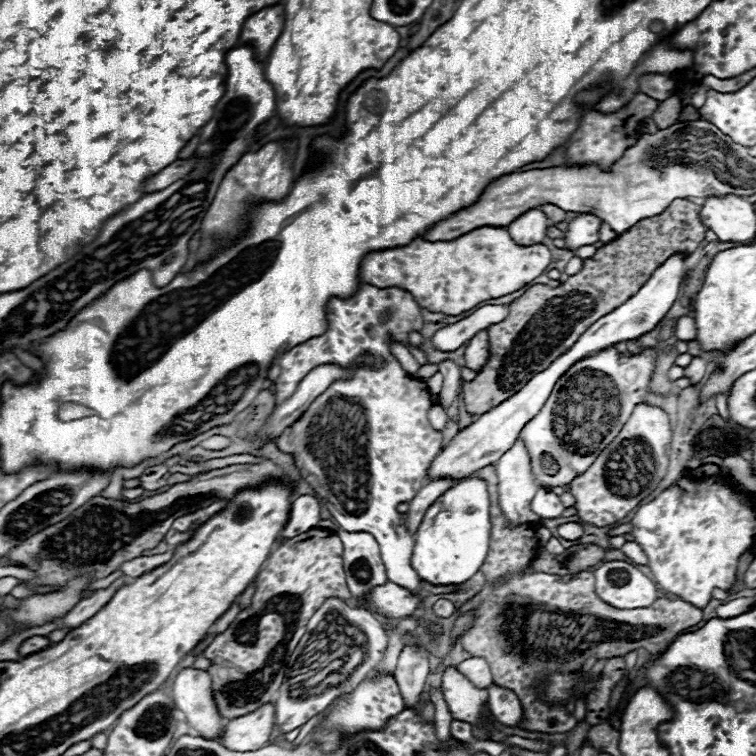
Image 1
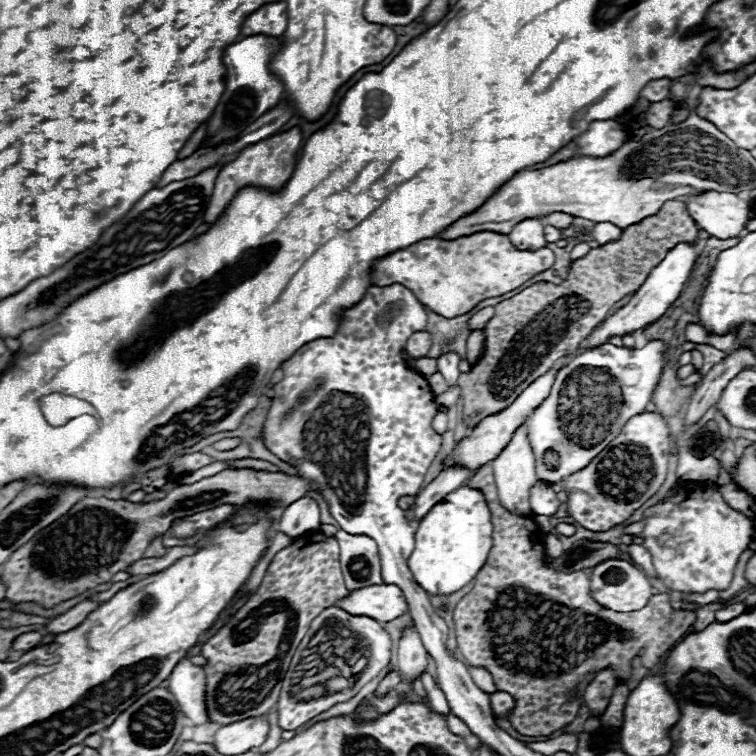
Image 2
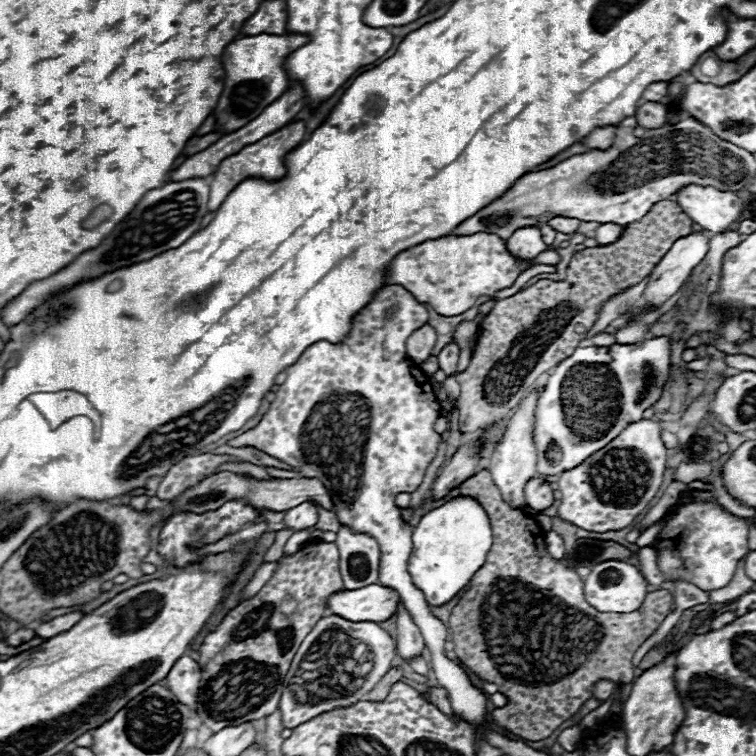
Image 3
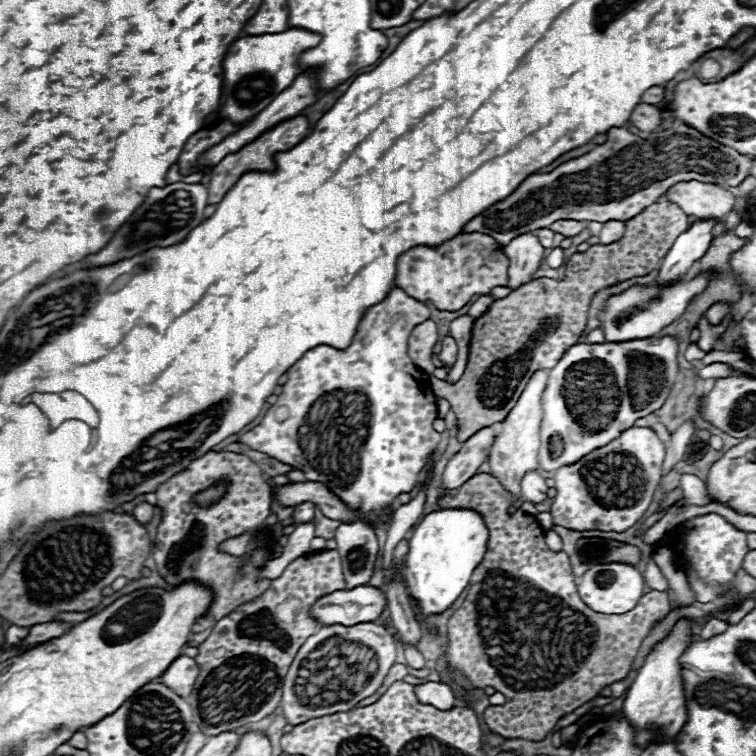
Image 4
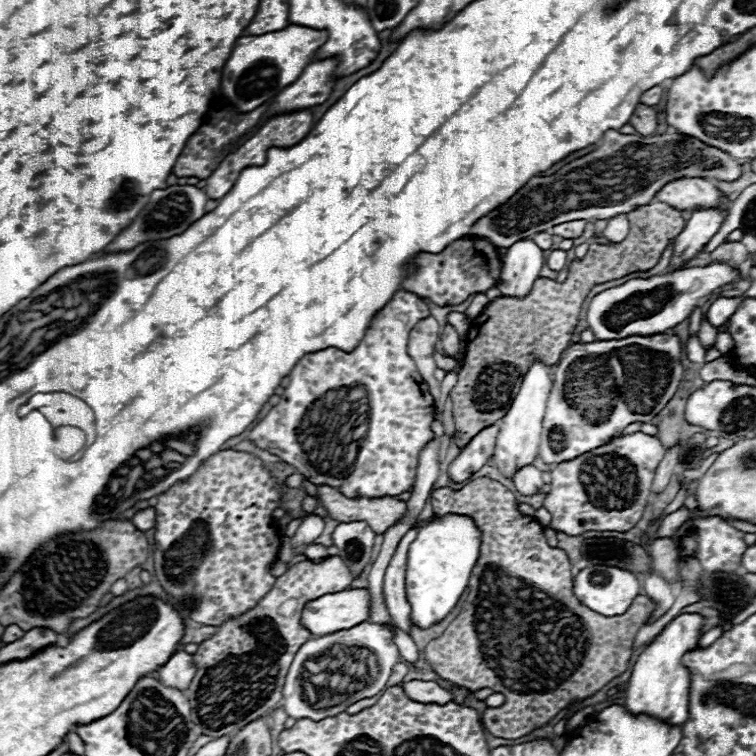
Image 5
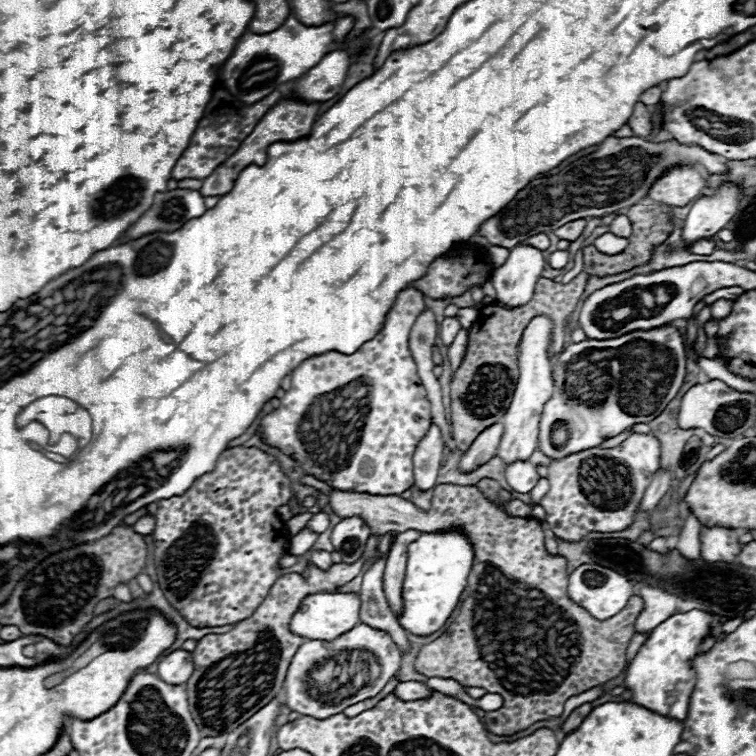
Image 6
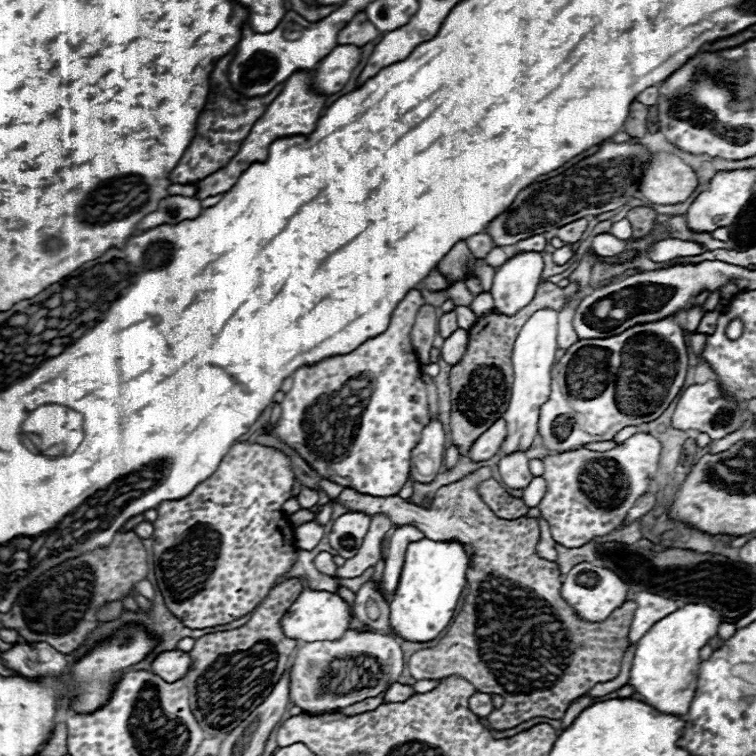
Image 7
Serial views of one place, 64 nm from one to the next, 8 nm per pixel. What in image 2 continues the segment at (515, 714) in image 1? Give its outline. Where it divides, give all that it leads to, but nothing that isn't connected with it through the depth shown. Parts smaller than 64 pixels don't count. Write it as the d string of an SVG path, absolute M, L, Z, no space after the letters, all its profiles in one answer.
M492 692L490 700L492 700L492 712L496 714L496 718L508 718L508 714L516 704L514 698L508 696L508 692Z

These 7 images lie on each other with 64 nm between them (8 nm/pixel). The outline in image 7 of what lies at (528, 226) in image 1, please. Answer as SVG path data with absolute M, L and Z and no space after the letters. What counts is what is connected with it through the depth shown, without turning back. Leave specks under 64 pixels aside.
M518 252L508 258L494 274L492 296L494 308L500 314L512 316L520 308L528 306L540 284L544 260L540 252Z

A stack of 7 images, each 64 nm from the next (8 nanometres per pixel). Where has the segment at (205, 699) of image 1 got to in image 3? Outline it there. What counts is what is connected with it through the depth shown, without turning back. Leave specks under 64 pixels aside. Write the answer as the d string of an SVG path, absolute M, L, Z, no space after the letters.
M182 656L180 660L176 660L172 670L164 678L166 688L170 692L174 692L174 696L182 704L186 704L192 712L196 712L196 696L198 696L198 688L200 688L200 676L202 676L200 664L188 656Z

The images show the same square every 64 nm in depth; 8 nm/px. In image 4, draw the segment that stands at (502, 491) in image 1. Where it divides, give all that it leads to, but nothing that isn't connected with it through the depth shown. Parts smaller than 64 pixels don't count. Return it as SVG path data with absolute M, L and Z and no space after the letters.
M540 370L532 376L528 386L524 388L520 400L508 414L508 418L502 422L502 432L498 434L496 442L490 450L490 468L492 476L516 498L522 500L520 494L520 480L526 472L538 470L538 446L540 446L540 420L542 420L542 392L548 382L548 370Z

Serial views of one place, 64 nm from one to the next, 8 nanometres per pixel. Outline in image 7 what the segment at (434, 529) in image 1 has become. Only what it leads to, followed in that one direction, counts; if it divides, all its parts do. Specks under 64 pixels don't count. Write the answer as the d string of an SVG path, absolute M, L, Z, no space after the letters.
M422 538L408 544L400 584L394 598L390 600L390 624L398 636L414 642L436 638L454 616L454 608L466 586L466 570L468 554L456 540L438 542Z

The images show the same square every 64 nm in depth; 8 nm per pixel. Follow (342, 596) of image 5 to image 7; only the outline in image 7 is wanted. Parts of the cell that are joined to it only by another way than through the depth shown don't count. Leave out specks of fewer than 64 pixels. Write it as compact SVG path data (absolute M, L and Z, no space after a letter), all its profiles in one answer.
M304 590L300 598L290 606L286 616L282 618L282 630L288 638L300 640L300 642L314 642L314 640L336 640L350 628L352 616L350 606L338 596L330 592L318 592L318 590Z

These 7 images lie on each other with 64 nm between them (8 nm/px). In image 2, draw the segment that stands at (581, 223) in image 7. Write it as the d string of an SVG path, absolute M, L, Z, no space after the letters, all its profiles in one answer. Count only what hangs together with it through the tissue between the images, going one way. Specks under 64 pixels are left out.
M552 212L548 216L542 218L544 224L550 224L550 226L556 226L556 228L568 228L572 224L572 216L568 214L562 214L562 212Z

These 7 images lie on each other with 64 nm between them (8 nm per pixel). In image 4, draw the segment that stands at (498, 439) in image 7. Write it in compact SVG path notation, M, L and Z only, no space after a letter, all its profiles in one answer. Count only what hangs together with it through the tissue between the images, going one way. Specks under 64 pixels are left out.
M488 426L488 428L482 428L480 432L476 432L474 436L470 436L462 444L460 452L456 452L450 458L450 462L442 474L442 490L444 492L448 492L452 488L460 488L460 484L470 480L478 472L480 464L490 454L494 438L496 438L496 428Z

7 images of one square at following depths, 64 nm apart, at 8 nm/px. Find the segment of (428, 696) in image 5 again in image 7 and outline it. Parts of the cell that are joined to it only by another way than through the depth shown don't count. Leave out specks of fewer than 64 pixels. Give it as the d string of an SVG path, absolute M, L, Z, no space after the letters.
M396 682L396 684L392 684L392 686L390 686L390 690L386 692L384 702L404 702L404 700L408 700L408 698L410 698L410 696L414 696L414 694L416 694L416 690L414 690L412 686Z

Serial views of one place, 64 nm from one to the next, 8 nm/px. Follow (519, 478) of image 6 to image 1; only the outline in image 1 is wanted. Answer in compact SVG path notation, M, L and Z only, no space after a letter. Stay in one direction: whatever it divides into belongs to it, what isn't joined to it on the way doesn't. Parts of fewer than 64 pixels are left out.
M538 490L532 500L532 512L536 512L542 520L558 518L564 512L560 498L550 490Z

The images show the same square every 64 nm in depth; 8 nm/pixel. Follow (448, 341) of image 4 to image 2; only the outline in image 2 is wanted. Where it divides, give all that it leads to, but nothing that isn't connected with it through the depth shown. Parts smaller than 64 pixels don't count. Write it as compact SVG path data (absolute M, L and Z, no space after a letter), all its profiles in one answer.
M444 354L438 358L438 372L442 372L448 388L458 384L458 376L460 376L458 364L460 364L460 358L456 354Z

